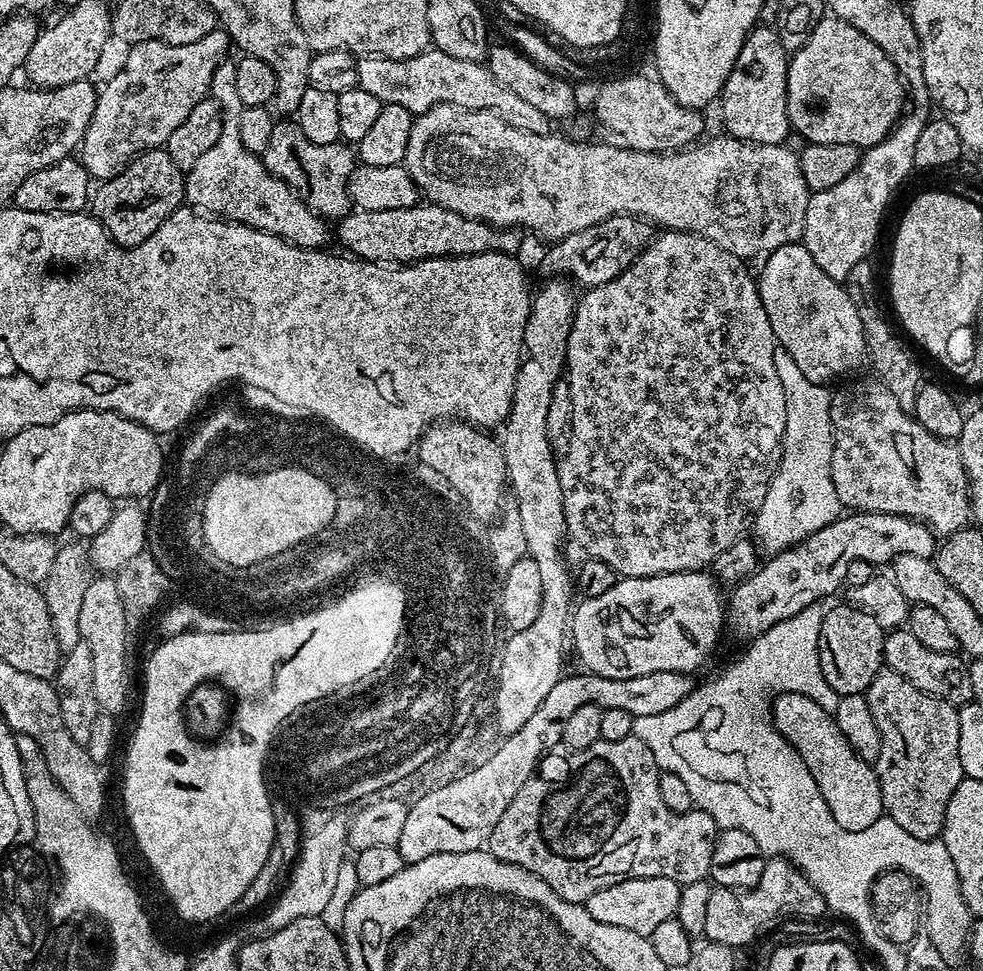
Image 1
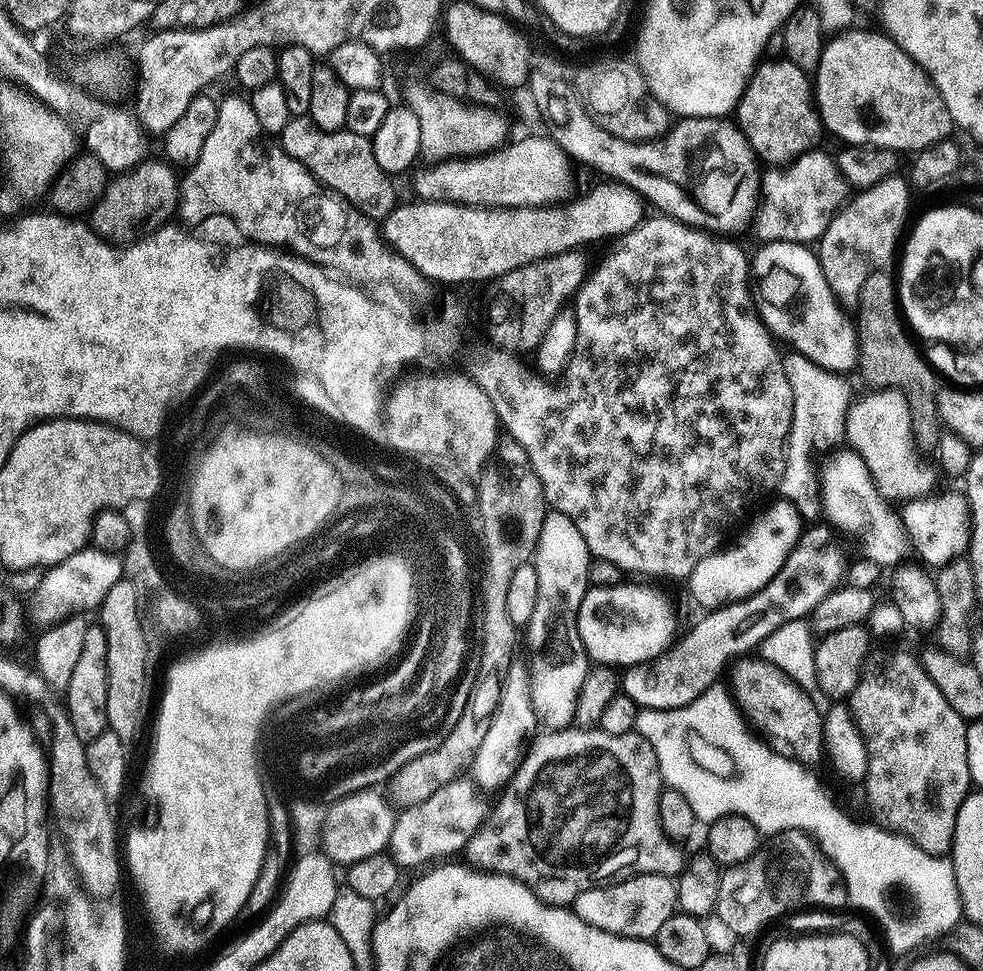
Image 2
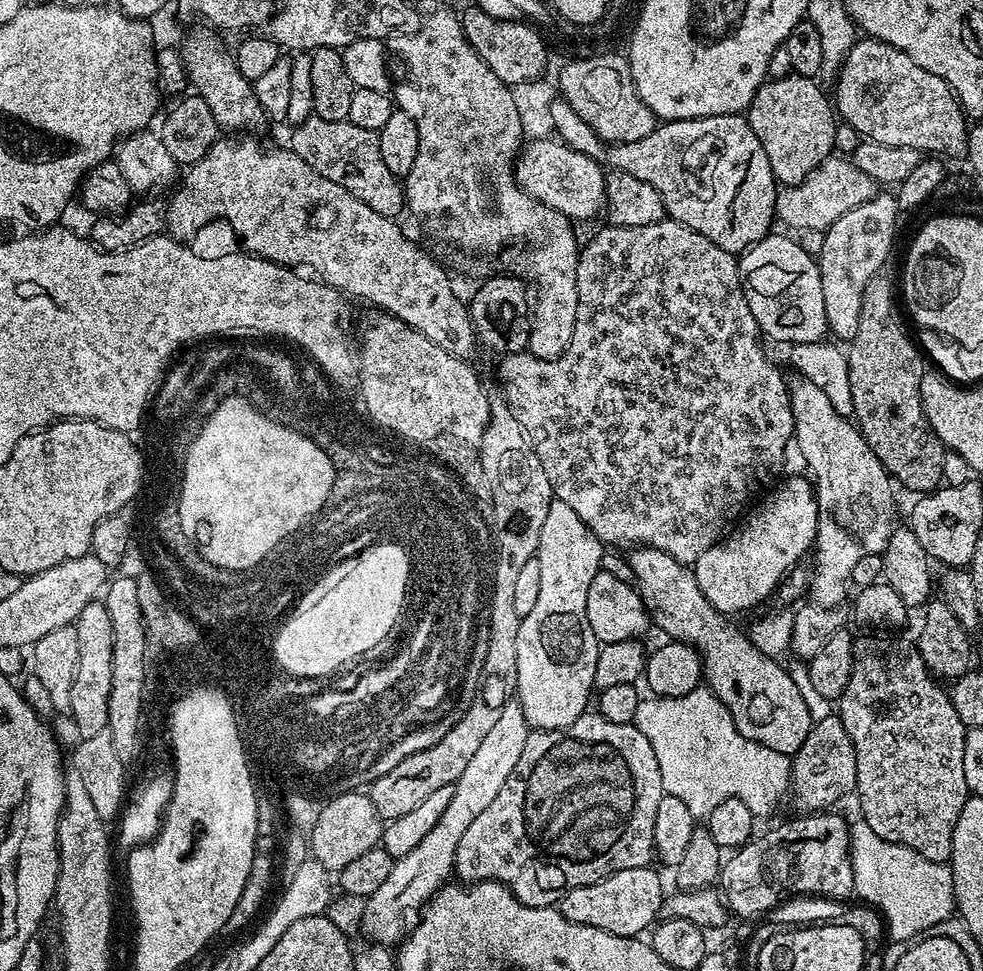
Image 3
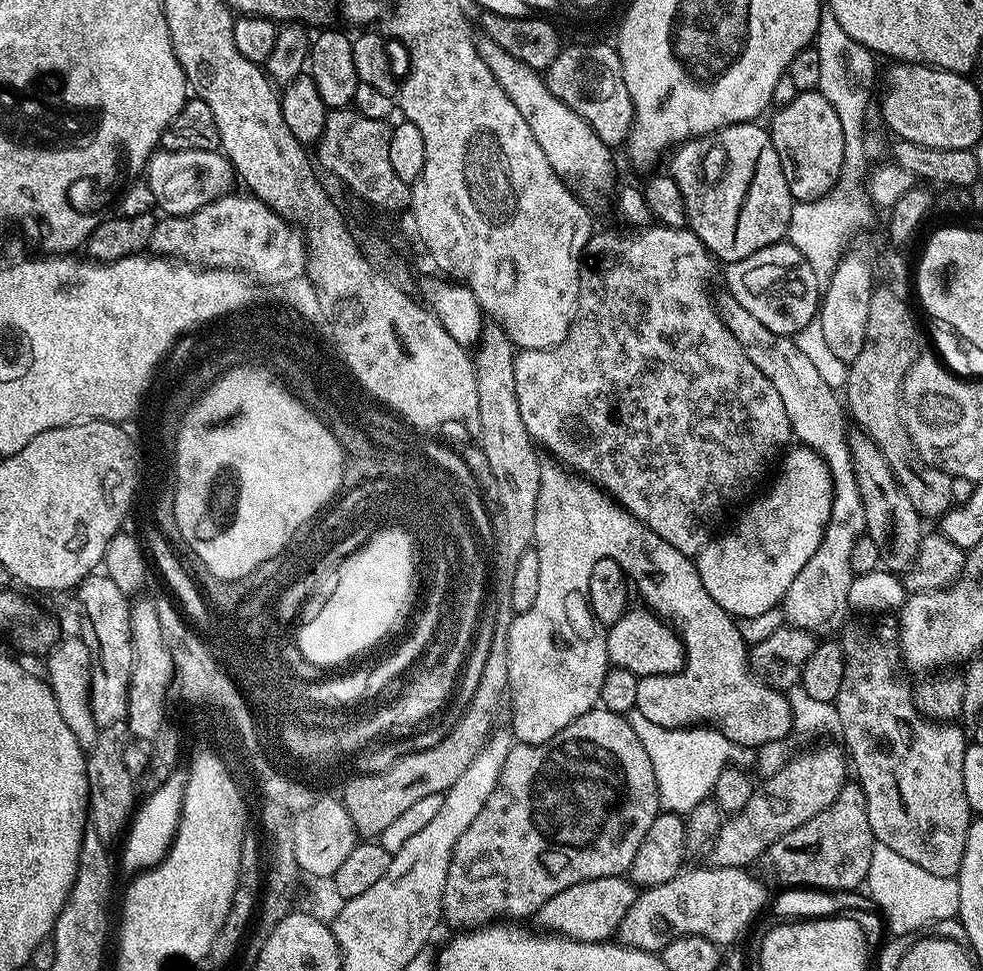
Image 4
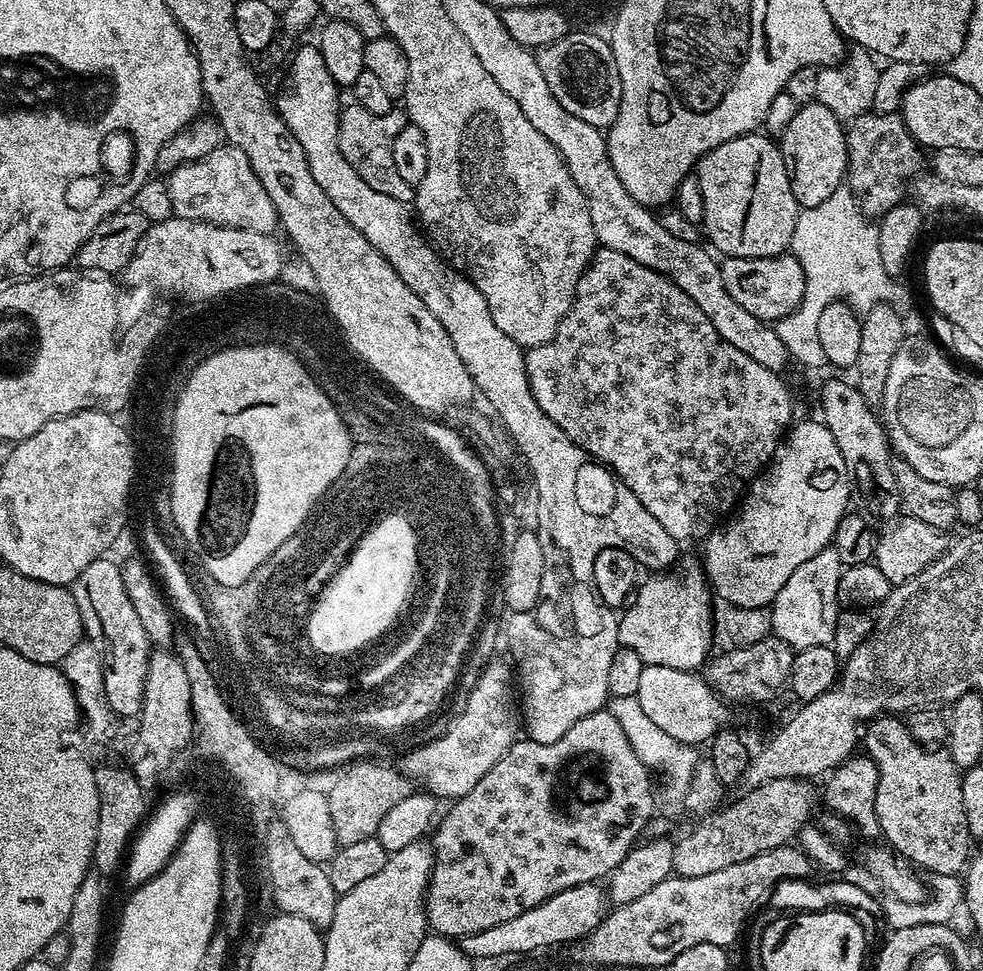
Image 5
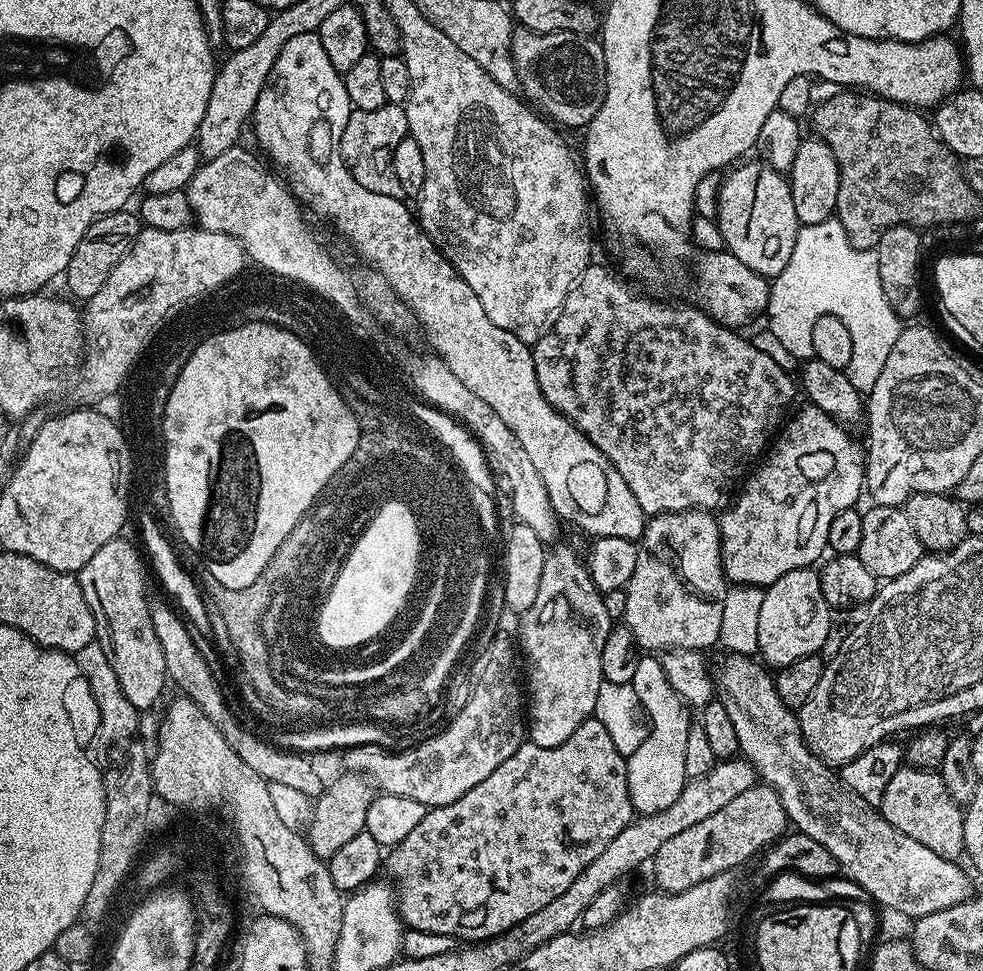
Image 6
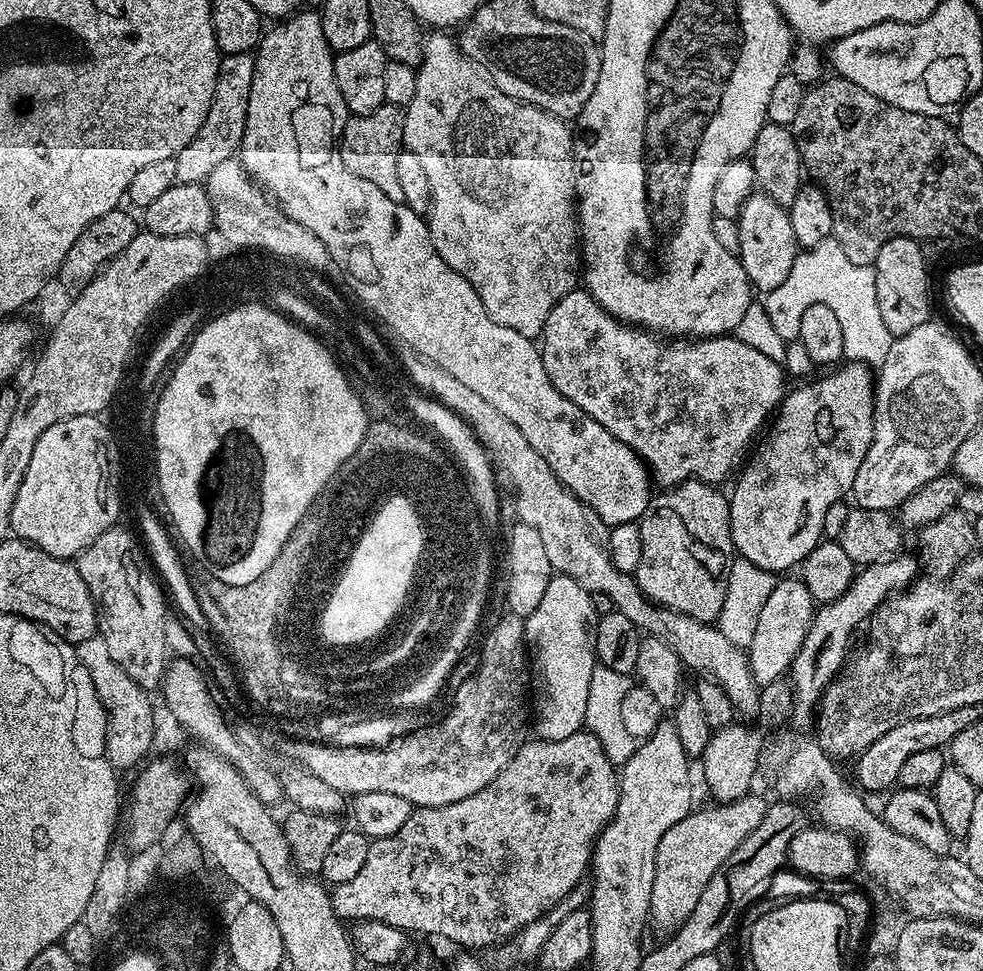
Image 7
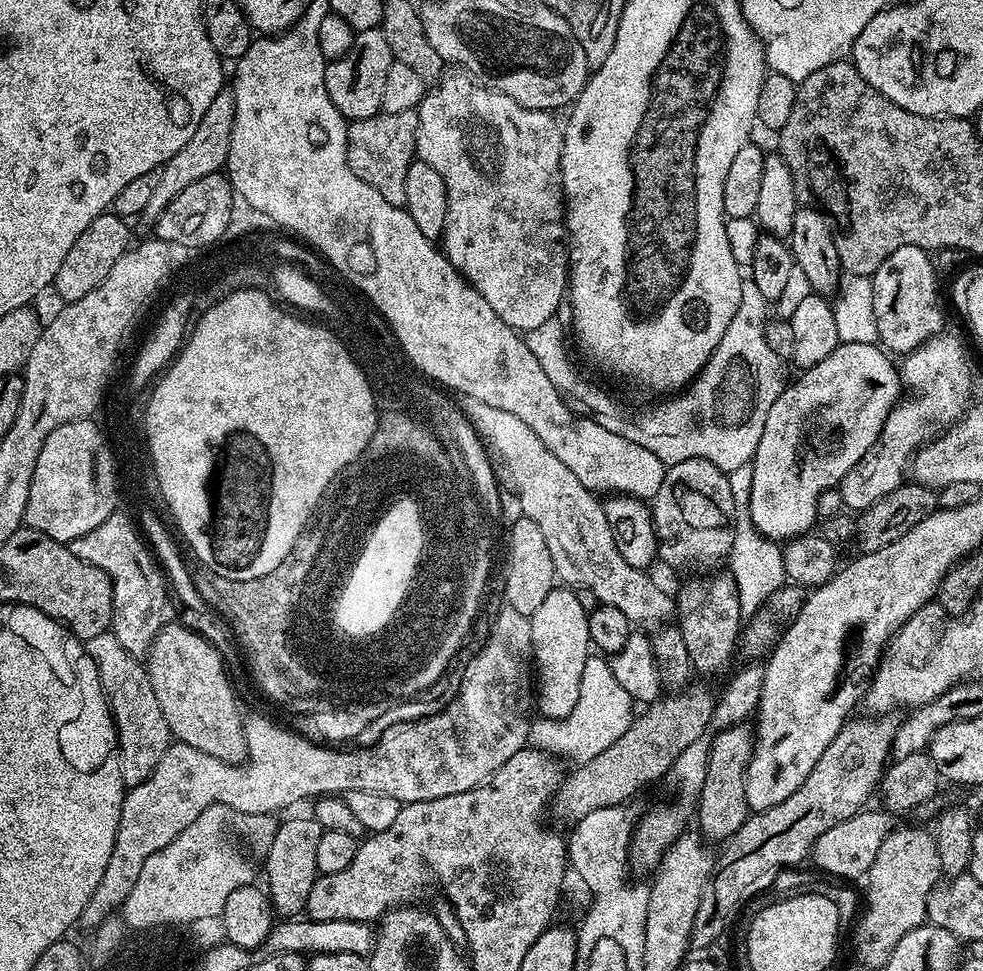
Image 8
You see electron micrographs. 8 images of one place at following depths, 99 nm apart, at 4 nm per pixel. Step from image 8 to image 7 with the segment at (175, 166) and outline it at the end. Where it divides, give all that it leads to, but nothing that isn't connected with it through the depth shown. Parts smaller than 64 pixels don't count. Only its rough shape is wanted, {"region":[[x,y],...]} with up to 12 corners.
{"region":[[224,56],[198,134],[175,156],[199,184],[239,153],[255,59]]}

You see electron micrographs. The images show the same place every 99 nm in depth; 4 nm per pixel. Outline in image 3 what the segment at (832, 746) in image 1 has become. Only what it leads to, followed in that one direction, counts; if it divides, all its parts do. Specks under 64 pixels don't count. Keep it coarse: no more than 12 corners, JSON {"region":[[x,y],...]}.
{"region":[[627,553],[651,623],[700,654],[742,738],[793,757],[814,723],[762,654],[668,554]]}

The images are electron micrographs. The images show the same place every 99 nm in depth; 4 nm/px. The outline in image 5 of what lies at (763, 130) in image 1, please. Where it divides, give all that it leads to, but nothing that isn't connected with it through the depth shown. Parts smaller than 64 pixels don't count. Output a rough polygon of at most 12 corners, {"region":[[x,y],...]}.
{"region":[[819,102],[778,136],[790,190],[819,206],[848,174],[845,125]]}

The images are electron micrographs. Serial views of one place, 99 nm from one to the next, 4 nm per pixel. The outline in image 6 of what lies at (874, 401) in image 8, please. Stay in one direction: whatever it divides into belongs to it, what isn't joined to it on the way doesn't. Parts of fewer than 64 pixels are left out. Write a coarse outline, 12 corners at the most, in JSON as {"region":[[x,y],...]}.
{"region":[[816,410],[719,517],[724,575],[813,567],[866,456]]}

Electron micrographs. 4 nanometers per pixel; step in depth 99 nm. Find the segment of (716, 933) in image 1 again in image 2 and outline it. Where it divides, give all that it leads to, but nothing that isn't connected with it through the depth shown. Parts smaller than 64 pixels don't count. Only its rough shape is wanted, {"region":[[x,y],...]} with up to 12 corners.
{"region":[[777,832],[720,874],[714,913],[736,936],[848,891],[806,832]]}

